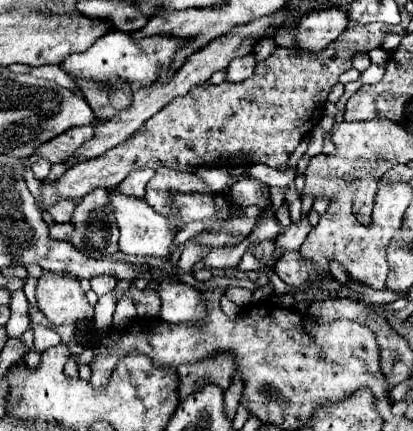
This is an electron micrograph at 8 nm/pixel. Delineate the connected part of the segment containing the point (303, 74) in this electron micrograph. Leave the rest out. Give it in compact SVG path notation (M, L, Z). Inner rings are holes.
M381 22L367 24L367 26L353 26L353 28L347 28L335 42L331 42L331 44L329 44L325 50L321 50L321 52L305 52L305 50L297 50L297 48L281 48L281 46L279 46L269 58L257 62L257 68L255 68L253 76L247 78L247 80L243 80L243 82L223 82L223 84L219 84L219 86L209 84L209 82L199 84L199 86L195 86L187 96L181 96L181 98L175 98L173 102L169 102L161 112L157 112L155 116L151 116L151 118L143 124L143 130L141 130L141 132L133 134L133 136L131 136L129 140L125 140L123 144L111 148L109 152L105 152L105 156L97 156L97 158L93 158L93 160L87 160L87 162L81 162L81 164L73 166L73 168L71 168L69 172L65 172L55 184L43 184L43 208L47 210L59 196L63 196L63 198L83 198L83 196L87 196L89 192L93 192L93 190L97 190L97 188L113 190L113 188L117 188L117 186L127 178L127 174L129 174L131 170L135 170L135 168L153 168L153 170L157 170L159 166L169 166L169 168L175 168L175 170L181 170L181 172L183 172L183 170L189 170L189 168L219 166L219 164L225 164L225 166L267 164L267 166L271 166L271 168L285 170L285 168L287 168L287 162L289 162L289 156L293 154L293 150L295 150L295 148L299 146L299 142L317 126L317 120L323 118L323 108L325 108L325 102L327 102L327 94L329 94L329 90L337 84L337 78L339 78L343 72L351 70L351 58L353 58L357 52L367 52L367 50L371 50L371 48L381 48L381 44L383 44L383 40L385 40L387 36L389 36L387 26L381 24Z

